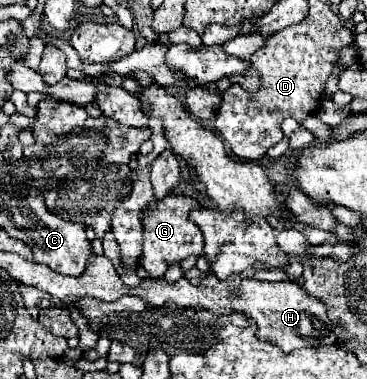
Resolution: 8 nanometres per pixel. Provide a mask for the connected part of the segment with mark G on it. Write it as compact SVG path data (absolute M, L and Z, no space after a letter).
M168 194L158 204L150 204L150 210L142 218L144 226L144 252L140 258L140 266L152 276L160 278L166 274L170 264L180 264L188 256L200 256L202 254L202 232L200 228L188 218L192 210L200 208L198 200L192 200L188 196Z

